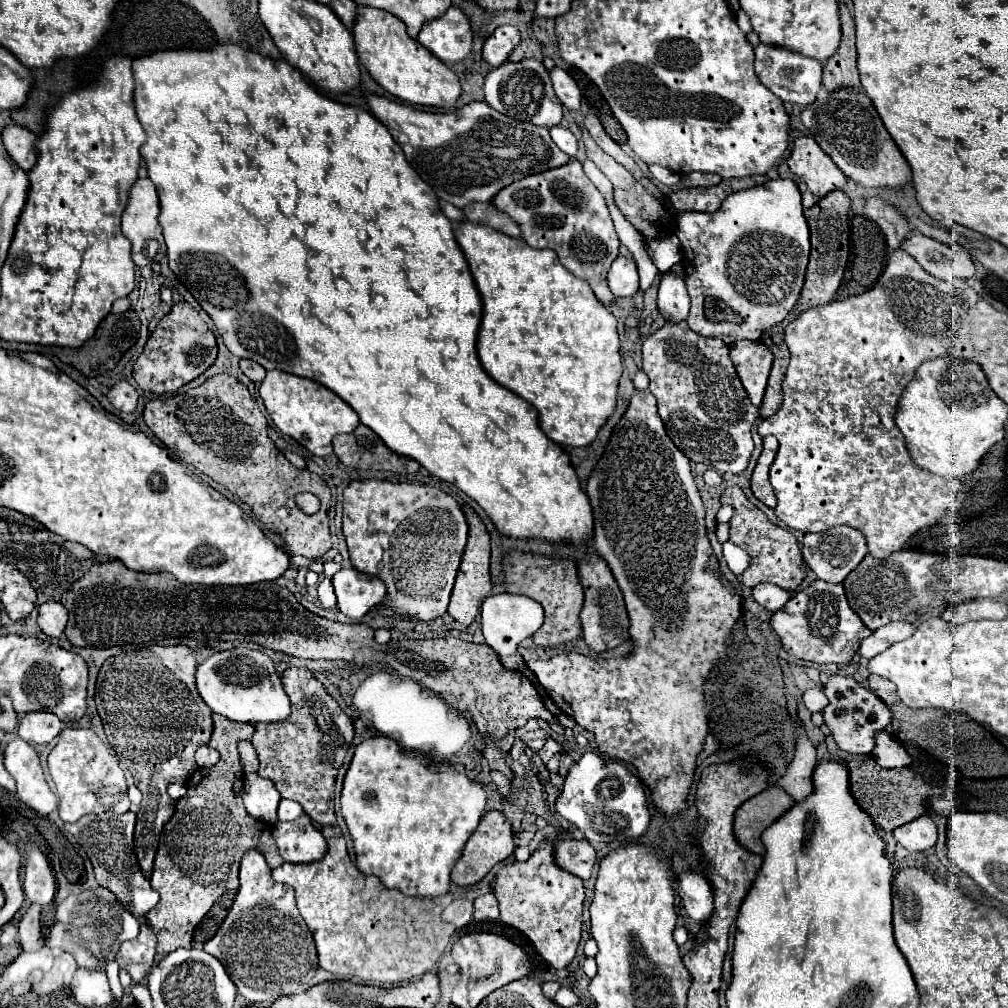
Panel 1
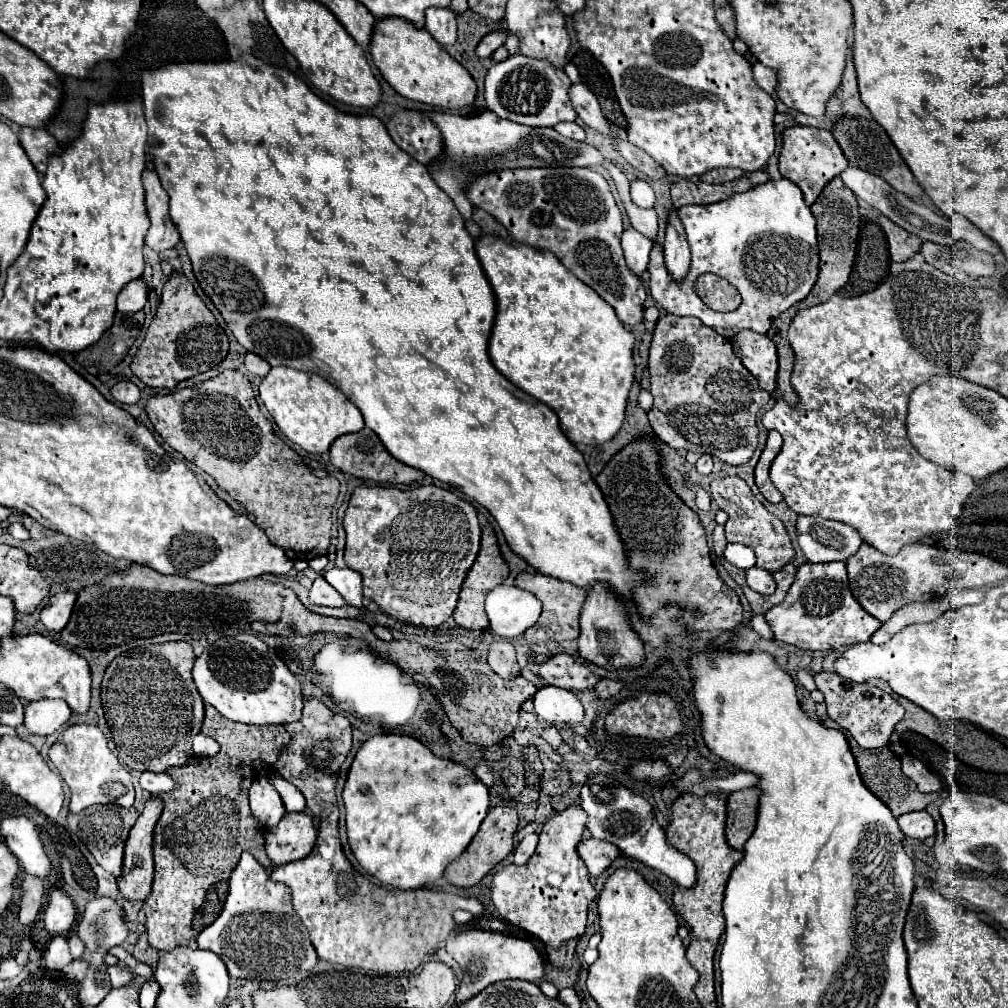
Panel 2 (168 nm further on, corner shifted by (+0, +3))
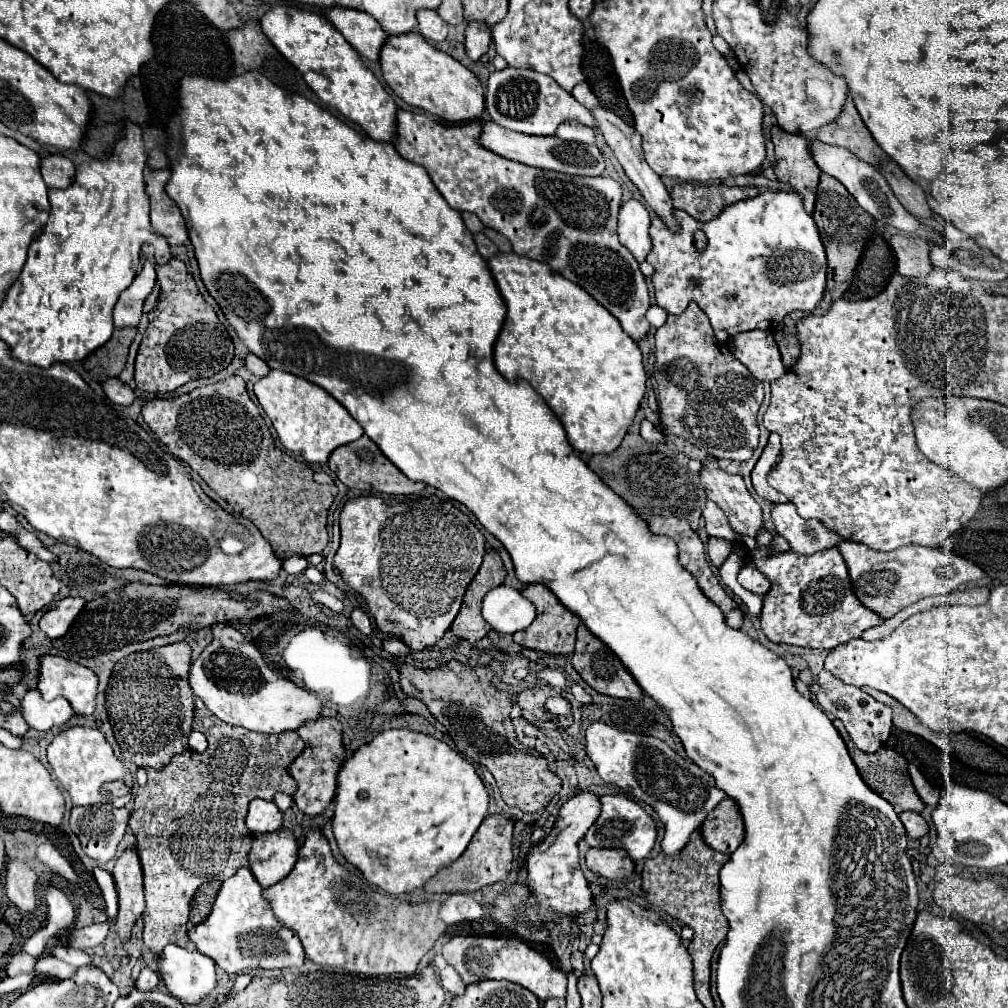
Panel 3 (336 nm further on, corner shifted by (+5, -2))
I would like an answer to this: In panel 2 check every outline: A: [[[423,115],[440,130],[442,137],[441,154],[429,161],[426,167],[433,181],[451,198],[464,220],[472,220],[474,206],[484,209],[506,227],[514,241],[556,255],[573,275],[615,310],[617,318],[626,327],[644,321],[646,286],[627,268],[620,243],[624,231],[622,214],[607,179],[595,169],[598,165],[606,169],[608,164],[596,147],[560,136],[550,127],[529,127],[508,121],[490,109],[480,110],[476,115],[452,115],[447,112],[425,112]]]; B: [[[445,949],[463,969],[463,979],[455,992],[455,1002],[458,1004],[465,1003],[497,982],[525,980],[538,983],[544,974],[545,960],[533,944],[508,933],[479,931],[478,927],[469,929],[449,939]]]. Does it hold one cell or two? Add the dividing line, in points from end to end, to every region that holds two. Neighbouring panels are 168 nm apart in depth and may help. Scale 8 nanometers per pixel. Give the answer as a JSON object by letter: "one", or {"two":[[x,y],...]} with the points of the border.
{"A":{"two":[[594,168],[543,166],[489,172],[479,176],[466,189],[466,196],[473,206]]},"B":"one"}

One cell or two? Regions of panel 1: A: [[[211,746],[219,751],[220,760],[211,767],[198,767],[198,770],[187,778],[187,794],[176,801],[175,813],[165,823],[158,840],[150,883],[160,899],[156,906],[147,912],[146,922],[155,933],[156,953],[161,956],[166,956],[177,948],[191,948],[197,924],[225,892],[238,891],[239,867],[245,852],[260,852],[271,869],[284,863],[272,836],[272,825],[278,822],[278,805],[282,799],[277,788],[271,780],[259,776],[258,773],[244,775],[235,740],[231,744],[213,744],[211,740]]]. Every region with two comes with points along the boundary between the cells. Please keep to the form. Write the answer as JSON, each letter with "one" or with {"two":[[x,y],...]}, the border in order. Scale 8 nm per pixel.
{"A":{"two":[[244,775],[241,795],[244,808],[255,818],[271,825]]}}

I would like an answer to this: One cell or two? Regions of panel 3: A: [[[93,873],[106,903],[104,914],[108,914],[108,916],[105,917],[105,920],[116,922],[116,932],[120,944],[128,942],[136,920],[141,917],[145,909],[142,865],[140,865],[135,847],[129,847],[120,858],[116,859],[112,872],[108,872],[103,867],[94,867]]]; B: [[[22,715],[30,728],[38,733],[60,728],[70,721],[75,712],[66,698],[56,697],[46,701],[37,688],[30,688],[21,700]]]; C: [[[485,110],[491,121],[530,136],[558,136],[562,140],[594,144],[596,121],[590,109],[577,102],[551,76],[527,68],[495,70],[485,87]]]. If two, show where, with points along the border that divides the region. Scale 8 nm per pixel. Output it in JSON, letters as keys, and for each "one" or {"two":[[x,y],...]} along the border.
{"A":{"two":[[112,872],[118,899],[115,920]]},"B":"one","C":{"two":[[595,128],[580,121],[565,119],[557,127],[555,135]]}}

